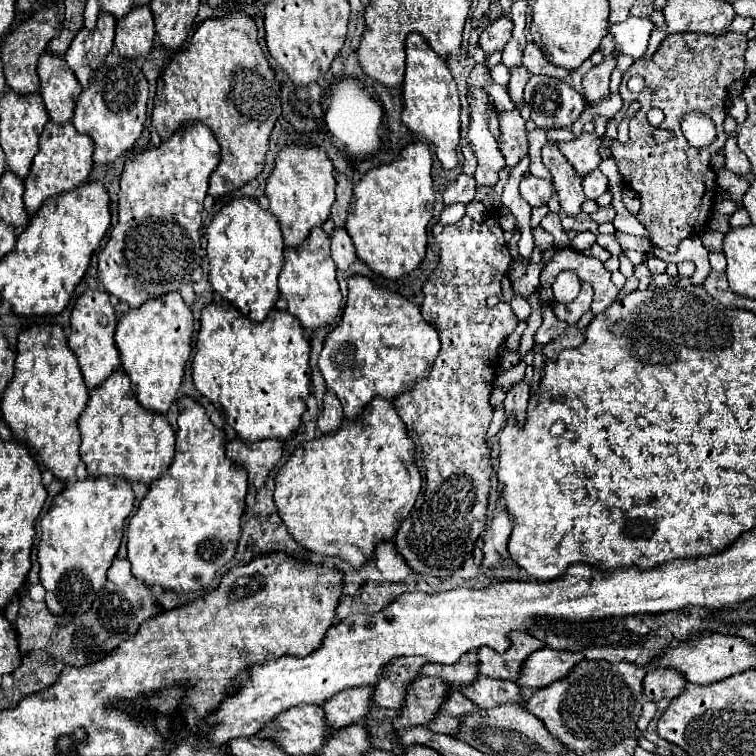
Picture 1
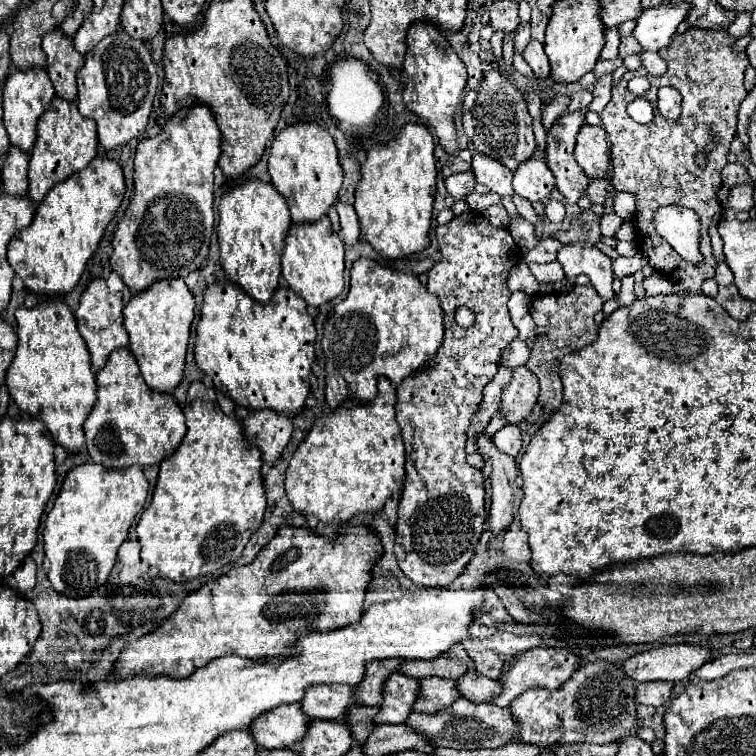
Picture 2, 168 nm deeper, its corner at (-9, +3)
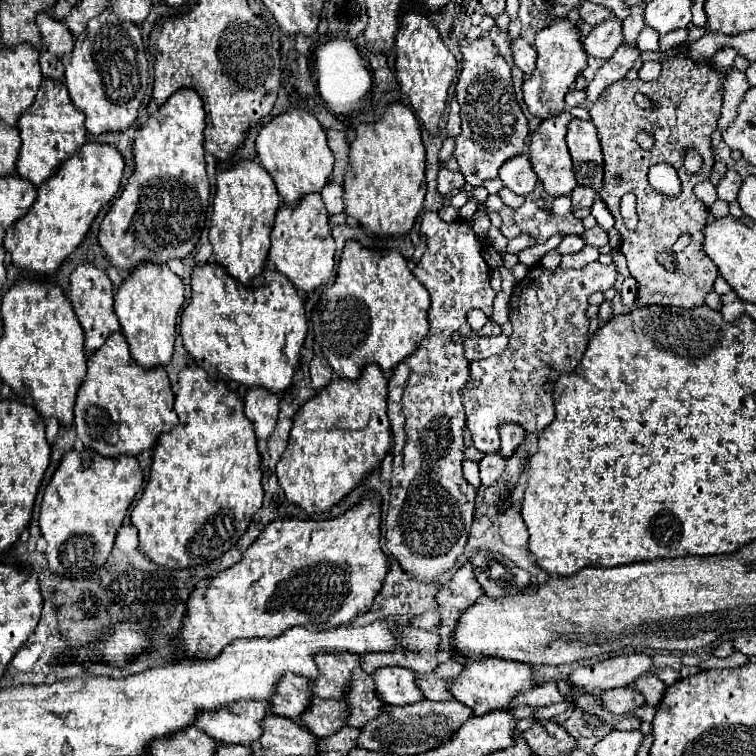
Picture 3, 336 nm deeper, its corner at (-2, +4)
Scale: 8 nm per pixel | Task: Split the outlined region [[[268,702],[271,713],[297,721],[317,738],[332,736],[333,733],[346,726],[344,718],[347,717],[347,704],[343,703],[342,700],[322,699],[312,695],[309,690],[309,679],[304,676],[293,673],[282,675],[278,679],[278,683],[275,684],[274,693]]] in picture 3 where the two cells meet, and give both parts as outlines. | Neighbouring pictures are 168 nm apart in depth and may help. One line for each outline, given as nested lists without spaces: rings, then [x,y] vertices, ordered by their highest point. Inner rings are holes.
[[[286,673],[278,679],[274,693],[268,699],[271,713],[297,721],[310,704],[311,696],[309,679]]]
[[[313,695],[297,722],[310,730],[311,735],[327,738],[346,726],[344,718],[347,717],[347,711],[347,704],[342,700],[322,699]]]

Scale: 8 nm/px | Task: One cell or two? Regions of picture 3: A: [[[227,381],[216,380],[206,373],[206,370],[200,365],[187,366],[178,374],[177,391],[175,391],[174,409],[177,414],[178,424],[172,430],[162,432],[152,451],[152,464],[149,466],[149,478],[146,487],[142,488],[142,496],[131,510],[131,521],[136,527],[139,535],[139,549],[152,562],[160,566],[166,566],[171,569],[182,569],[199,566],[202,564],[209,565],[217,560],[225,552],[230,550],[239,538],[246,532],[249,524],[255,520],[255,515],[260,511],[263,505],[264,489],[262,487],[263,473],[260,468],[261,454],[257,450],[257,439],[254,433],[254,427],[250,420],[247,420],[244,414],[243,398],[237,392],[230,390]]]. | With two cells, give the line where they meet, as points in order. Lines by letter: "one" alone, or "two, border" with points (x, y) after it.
A: one

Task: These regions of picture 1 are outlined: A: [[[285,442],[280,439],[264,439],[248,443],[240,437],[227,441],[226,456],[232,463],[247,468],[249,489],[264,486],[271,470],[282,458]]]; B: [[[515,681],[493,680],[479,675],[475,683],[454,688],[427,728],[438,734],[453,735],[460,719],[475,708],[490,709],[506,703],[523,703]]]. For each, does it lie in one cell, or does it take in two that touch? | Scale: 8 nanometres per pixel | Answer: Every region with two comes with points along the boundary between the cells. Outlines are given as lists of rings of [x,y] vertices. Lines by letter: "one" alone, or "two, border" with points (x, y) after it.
A: one
B: two, border (457, 688), (467, 697), (477, 706)

